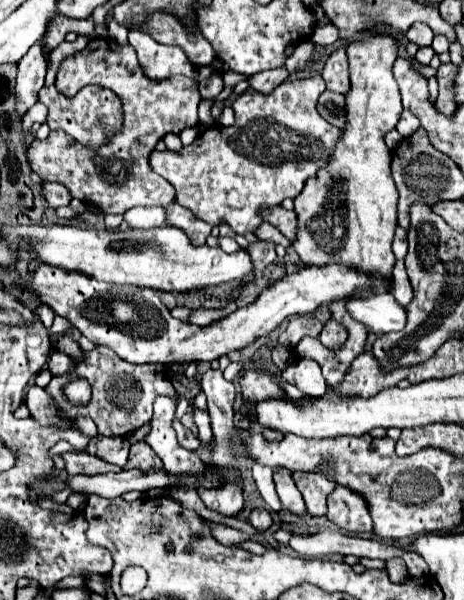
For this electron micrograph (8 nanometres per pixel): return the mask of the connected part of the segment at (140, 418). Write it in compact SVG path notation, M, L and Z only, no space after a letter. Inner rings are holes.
M95 347L93 351L83 353L83 361L75 357L73 361L75 361L75 367L69 373L55 375L51 379L51 383L47 385L47 393L53 397L55 403L61 403L65 401L61 389L69 381L77 377L85 377L93 387L93 397L91 397L91 403L83 407L83 411L87 413L87 417L95 421L99 435L105 435L105 437L131 435L133 431L137 431L139 427L151 421L153 401L159 395L167 395L167 397L175 395L175 389L167 379L165 365L133 365L119 359L119 355L115 355L115 351L111 351L109 347Z

